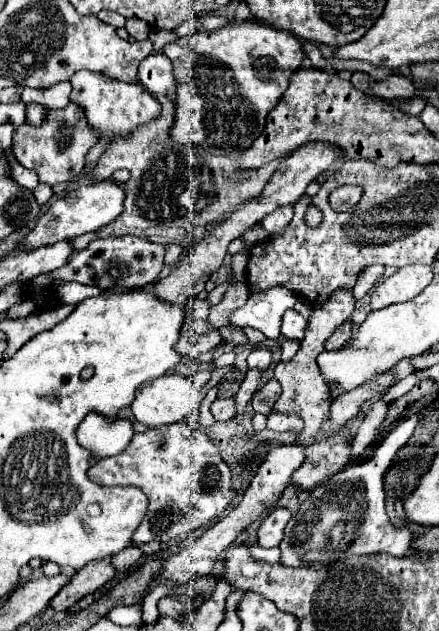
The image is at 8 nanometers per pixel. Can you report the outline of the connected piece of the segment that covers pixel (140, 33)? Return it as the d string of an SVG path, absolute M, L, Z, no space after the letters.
M127 19L127 23L125 23L125 29L127 29L127 33L131 35L131 37L135 37L137 41L141 39L147 39L147 35L149 35L149 25L147 25L147 21L143 21L143 19Z

